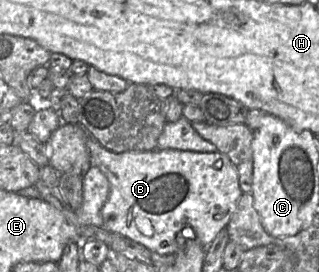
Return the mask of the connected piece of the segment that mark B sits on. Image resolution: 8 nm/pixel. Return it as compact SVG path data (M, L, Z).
M92 137L88 138L87 148L91 166L98 167L110 184L108 199L101 210L103 227L159 255L177 252L177 236L182 230L184 238L196 238L207 248L220 231L226 229L243 195L236 167L220 152L114 153Z

